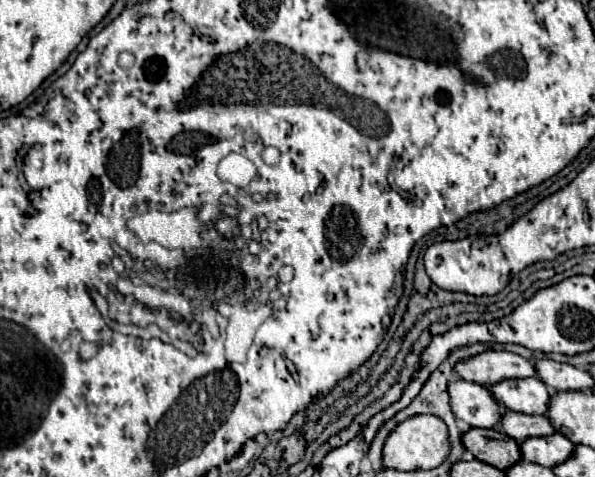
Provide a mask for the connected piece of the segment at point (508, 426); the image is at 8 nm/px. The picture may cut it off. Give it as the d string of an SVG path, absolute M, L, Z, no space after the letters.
M507 410L503 414L503 422L499 428L503 434L507 434L509 438L513 438L517 442L531 438L531 436L549 436L555 432L555 428L547 420L547 416L519 414L519 412L511 412L511 410Z

